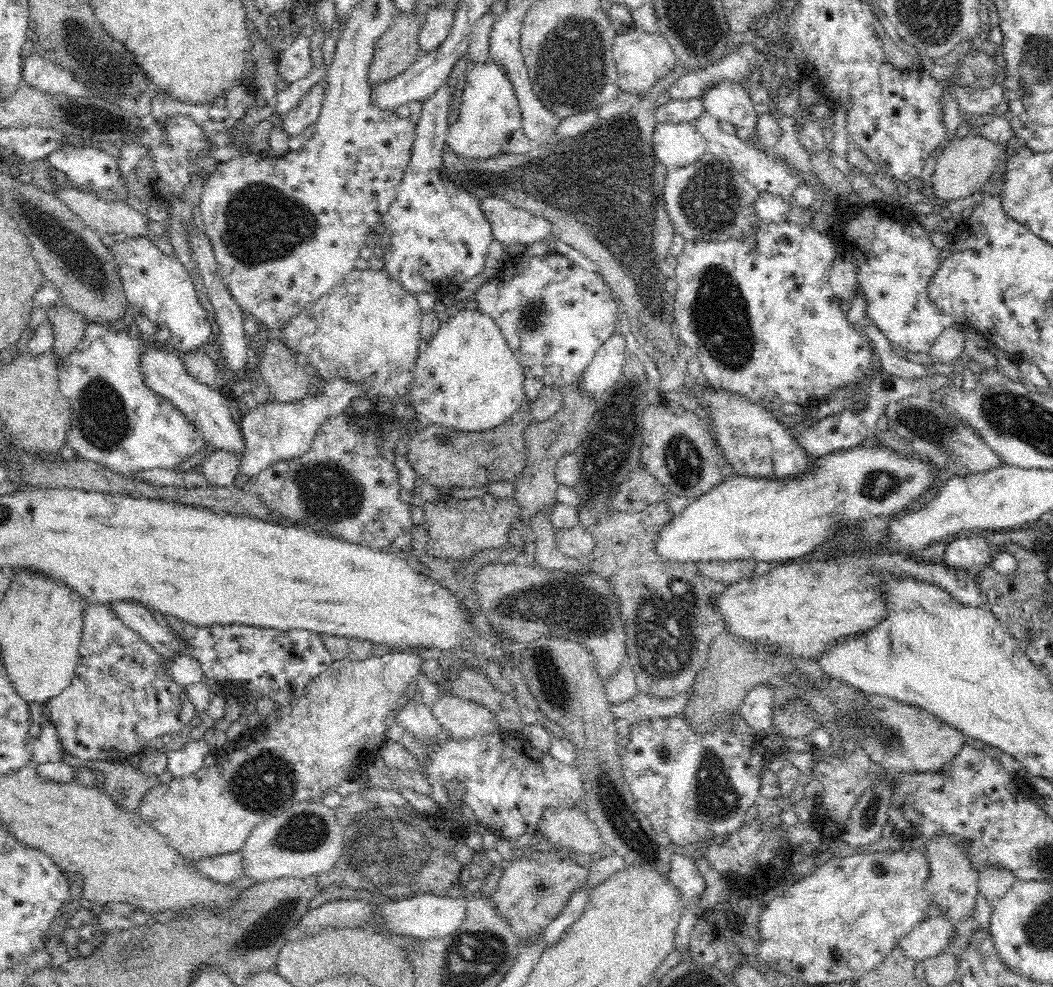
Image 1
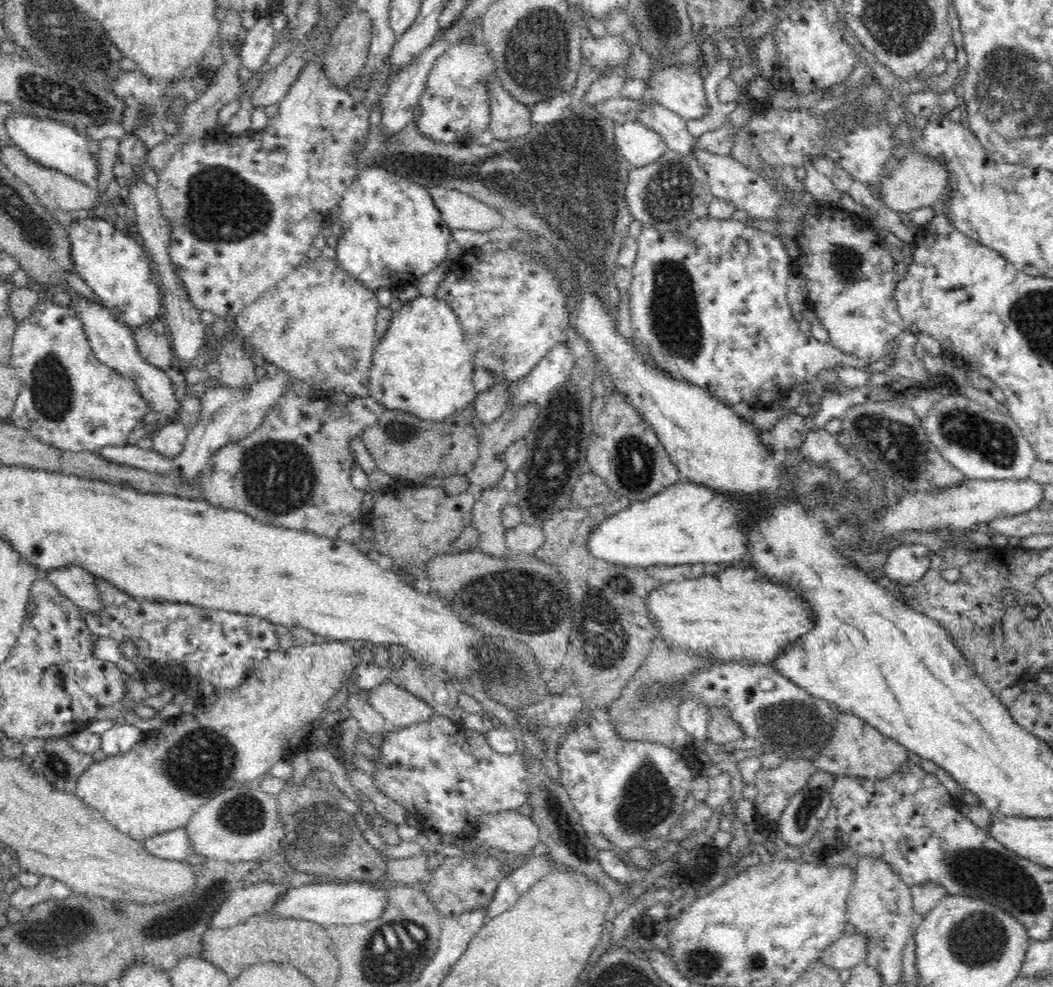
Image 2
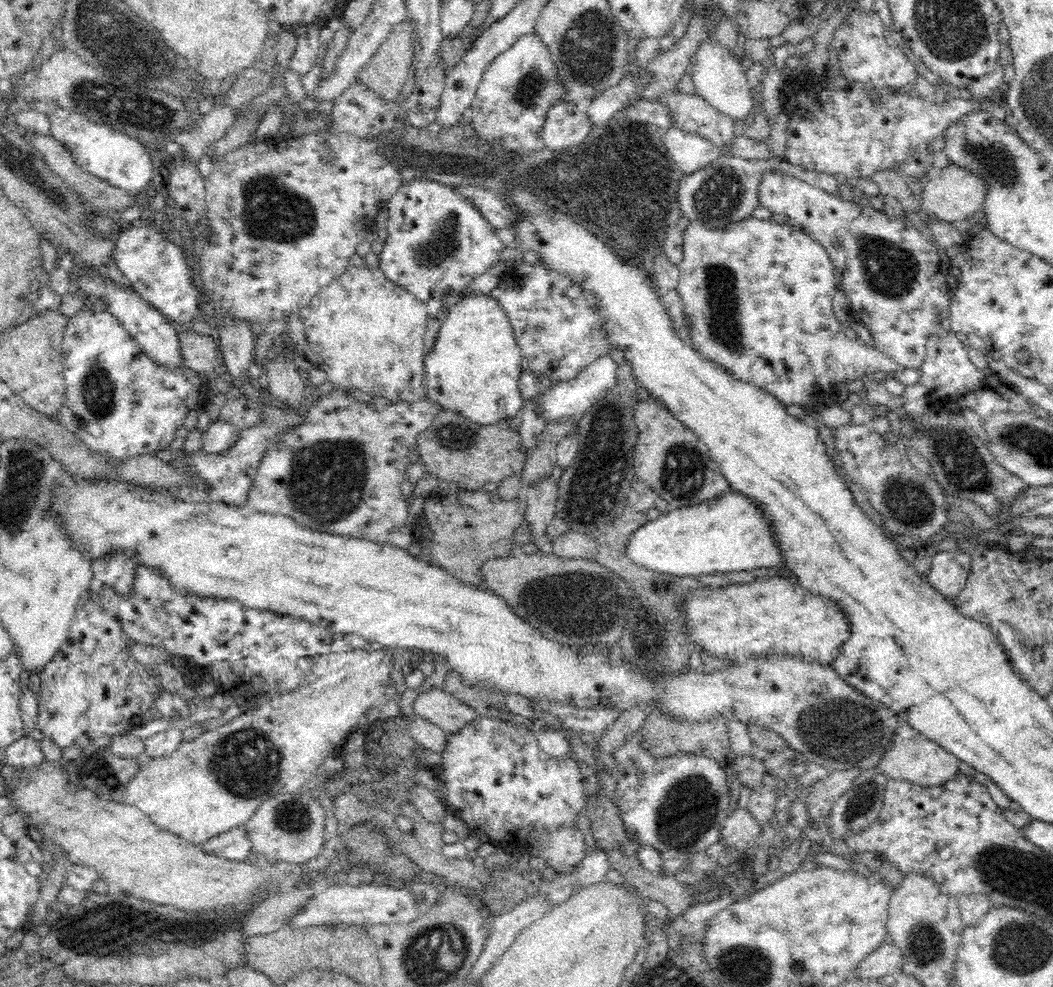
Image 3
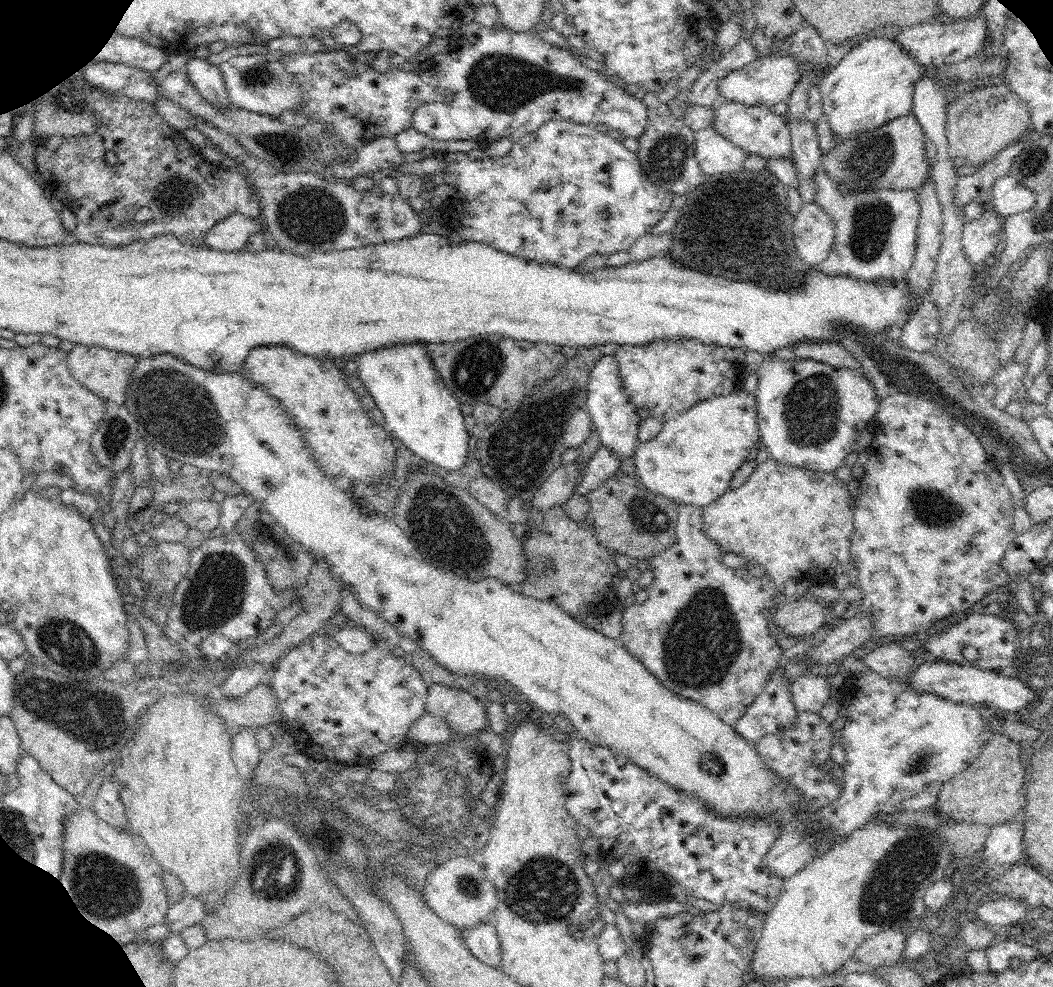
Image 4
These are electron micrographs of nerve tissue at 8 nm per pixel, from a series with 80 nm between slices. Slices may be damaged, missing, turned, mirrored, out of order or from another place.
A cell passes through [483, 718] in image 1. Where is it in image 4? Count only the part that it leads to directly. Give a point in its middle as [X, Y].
[465, 715]

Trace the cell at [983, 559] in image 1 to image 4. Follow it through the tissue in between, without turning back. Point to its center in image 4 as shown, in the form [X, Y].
[232, 233]

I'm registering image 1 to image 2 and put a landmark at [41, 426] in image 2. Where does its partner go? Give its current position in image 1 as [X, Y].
[90, 452]

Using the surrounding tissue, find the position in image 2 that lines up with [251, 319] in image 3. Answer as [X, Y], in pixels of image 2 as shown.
[201, 317]

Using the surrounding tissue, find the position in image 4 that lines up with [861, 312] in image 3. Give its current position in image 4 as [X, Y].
[484, 126]

